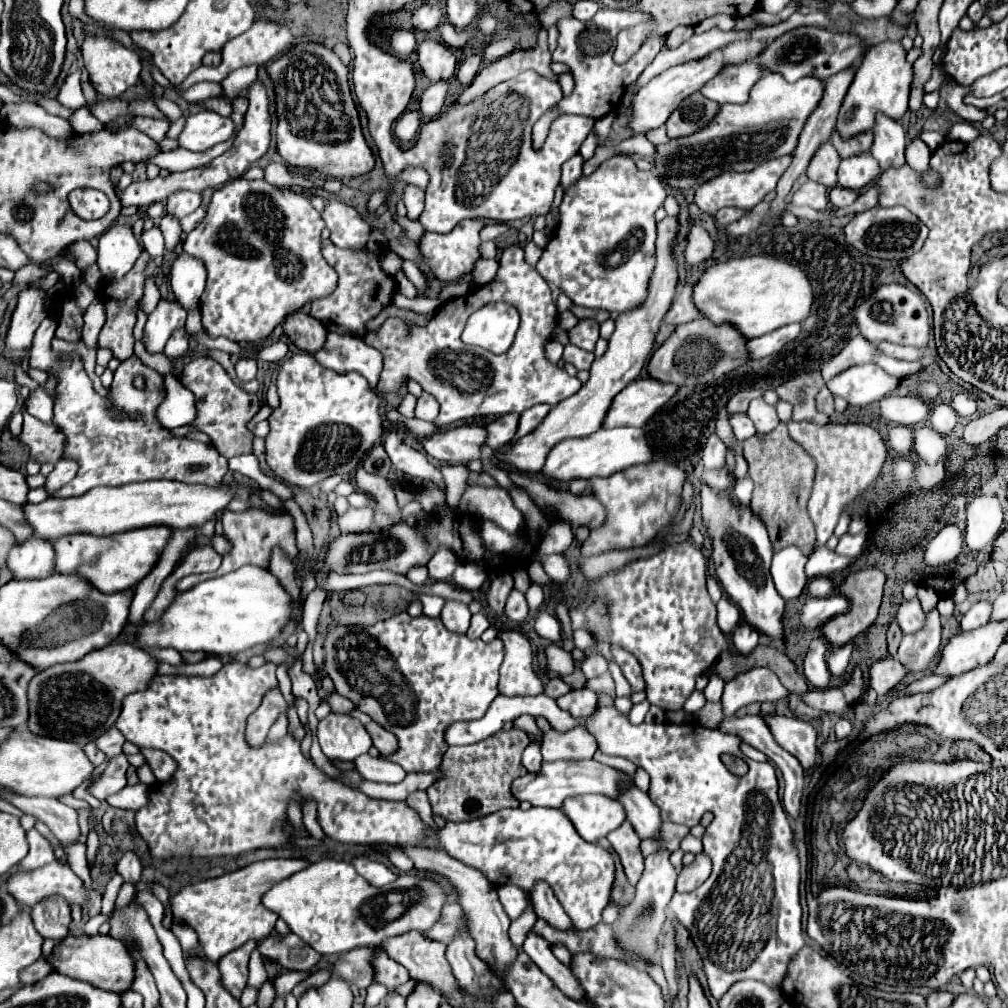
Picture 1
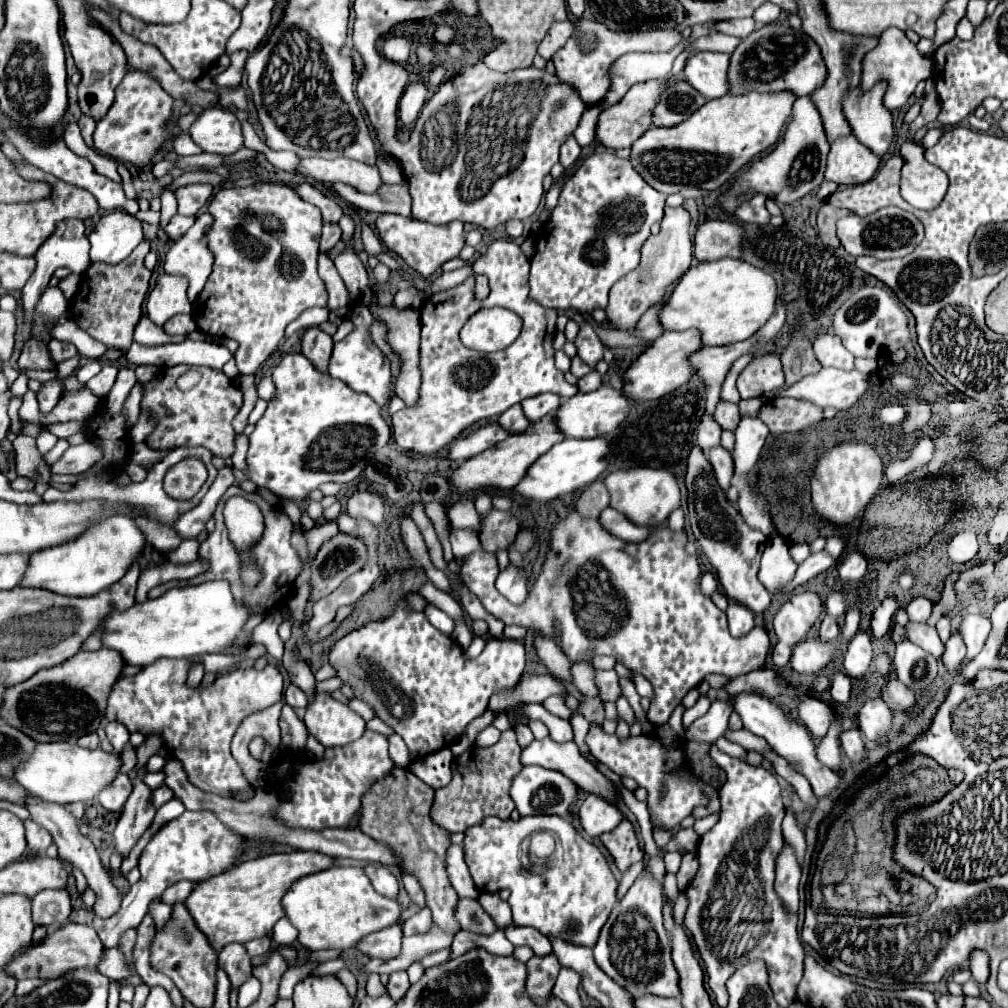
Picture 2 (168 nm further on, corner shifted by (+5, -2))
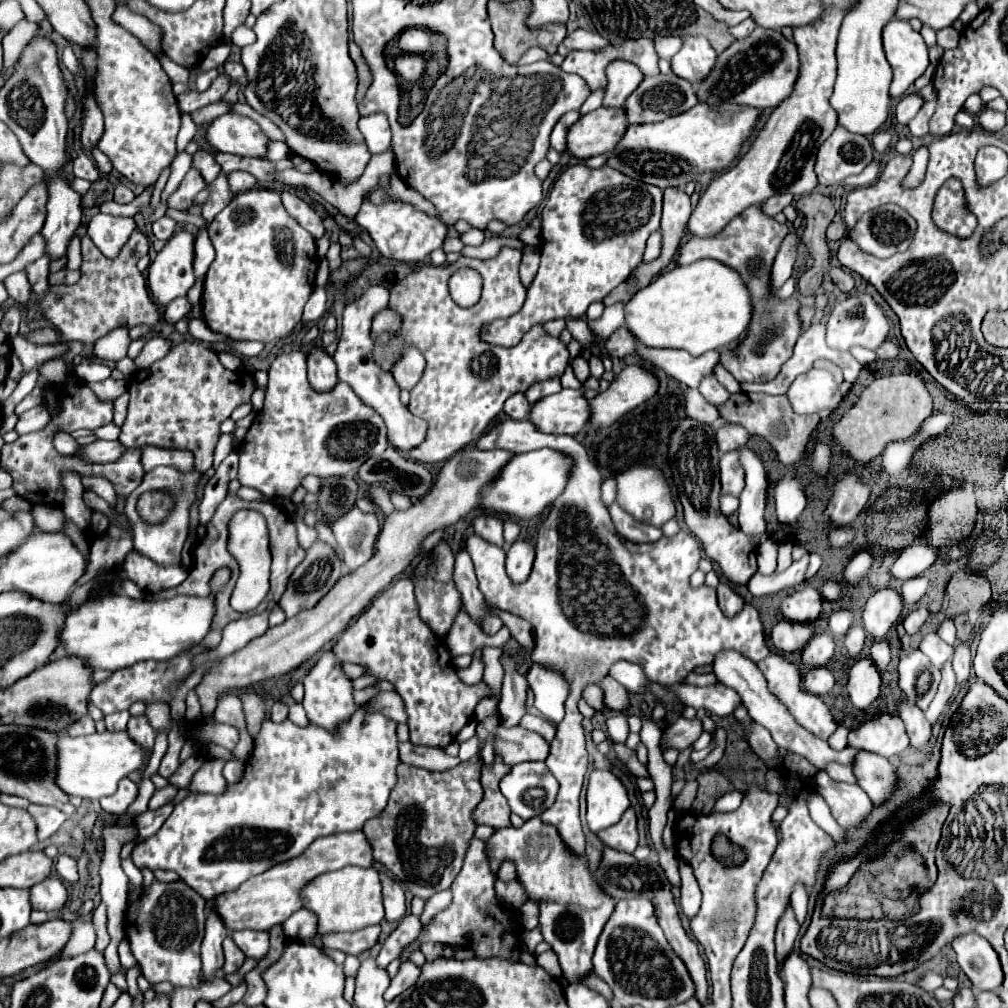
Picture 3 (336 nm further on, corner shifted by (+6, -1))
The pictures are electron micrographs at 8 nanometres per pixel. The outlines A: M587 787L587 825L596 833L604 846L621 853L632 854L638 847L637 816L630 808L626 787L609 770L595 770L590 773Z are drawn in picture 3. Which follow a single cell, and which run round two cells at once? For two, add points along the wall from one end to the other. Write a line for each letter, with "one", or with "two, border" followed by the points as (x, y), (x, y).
A: two, border (629, 808), (621, 815), (617, 822), (602, 828), (596, 834)

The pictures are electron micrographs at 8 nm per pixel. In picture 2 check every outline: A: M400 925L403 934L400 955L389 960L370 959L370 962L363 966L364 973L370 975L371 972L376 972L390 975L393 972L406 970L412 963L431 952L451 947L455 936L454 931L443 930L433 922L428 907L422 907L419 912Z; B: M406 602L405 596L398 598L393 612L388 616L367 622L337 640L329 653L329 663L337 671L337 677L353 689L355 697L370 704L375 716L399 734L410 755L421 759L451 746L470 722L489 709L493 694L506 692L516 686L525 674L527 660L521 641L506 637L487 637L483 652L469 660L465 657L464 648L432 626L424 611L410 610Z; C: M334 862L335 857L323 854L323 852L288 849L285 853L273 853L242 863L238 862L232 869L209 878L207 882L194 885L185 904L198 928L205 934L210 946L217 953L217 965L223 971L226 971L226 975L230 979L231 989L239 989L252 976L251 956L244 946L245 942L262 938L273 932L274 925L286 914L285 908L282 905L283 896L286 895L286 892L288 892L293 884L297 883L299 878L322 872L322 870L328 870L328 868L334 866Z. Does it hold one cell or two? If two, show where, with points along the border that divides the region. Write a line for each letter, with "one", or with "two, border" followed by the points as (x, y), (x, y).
A: two, border (432, 921), (427, 930), (403, 937)
B: one
C: two, border (243, 944), (230, 942), (217, 953)

